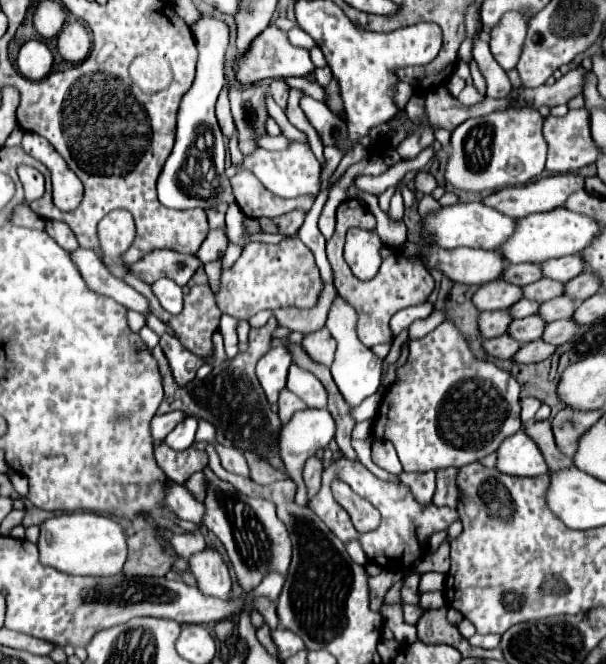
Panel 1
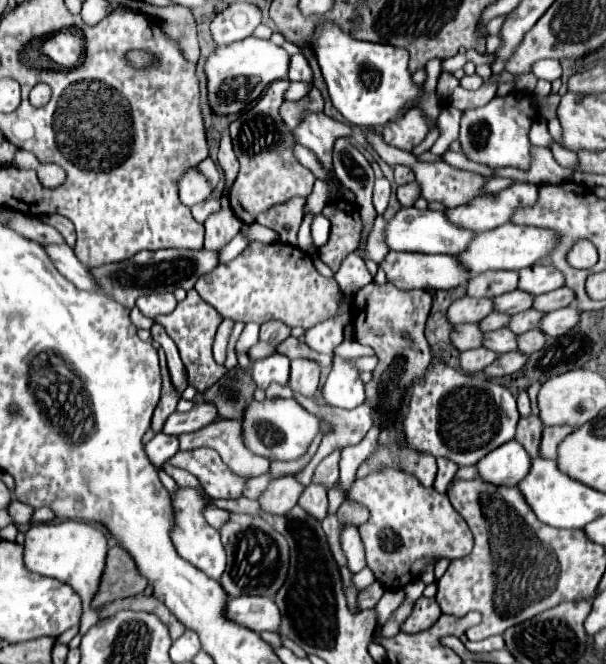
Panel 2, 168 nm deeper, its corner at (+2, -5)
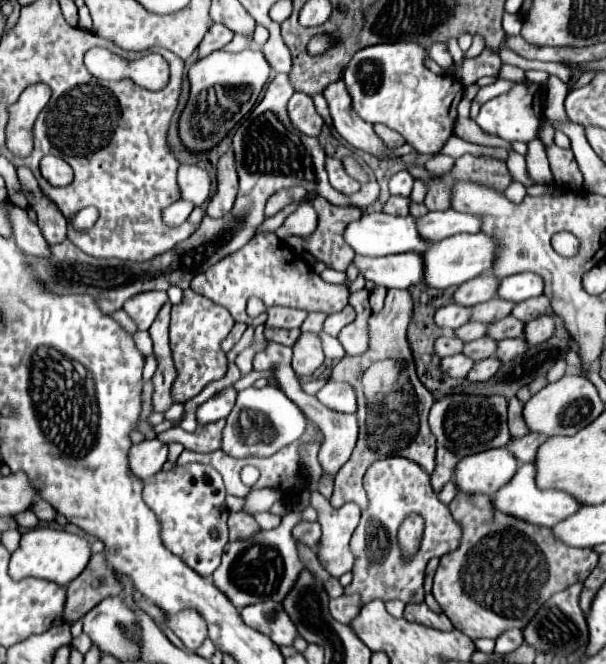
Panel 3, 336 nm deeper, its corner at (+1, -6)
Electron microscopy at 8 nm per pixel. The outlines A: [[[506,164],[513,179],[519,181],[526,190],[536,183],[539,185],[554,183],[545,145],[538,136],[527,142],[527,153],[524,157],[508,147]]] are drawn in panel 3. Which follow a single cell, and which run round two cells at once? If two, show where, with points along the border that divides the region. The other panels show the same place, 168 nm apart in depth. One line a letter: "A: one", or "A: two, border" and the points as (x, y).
A: two, border (524, 157), (523, 160), (526, 164), (527, 172), (536, 182)

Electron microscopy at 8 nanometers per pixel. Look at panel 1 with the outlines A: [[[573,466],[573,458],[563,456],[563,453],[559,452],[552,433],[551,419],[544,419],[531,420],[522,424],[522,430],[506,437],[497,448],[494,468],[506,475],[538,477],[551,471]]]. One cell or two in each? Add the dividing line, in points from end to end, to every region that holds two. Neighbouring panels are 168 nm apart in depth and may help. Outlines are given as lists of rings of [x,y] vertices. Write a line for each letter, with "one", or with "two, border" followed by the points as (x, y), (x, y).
A: two, border (522, 429), (538, 449), (549, 471)

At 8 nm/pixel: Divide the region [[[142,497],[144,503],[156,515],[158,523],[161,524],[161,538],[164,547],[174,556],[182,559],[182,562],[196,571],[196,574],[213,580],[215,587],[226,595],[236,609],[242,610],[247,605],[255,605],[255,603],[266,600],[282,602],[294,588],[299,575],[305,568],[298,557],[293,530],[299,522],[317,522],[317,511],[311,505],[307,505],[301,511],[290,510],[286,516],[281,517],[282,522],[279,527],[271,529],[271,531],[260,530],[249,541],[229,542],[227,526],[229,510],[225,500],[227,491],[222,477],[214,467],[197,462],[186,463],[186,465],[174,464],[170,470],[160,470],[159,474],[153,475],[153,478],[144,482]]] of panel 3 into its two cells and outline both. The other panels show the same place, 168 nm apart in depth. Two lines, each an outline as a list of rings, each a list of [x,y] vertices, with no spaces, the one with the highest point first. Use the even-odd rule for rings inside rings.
[[[197,462],[174,464],[170,470],[160,470],[159,474],[144,482],[142,497],[161,524],[164,547],[196,574],[210,579],[220,565],[223,549],[229,542],[227,491],[218,471]]]
[[[307,505],[301,511],[292,509],[281,518],[279,527],[271,531],[260,530],[249,541],[228,542],[223,549],[220,565],[213,571],[210,579],[236,609],[242,610],[247,605],[266,600],[282,602],[305,568],[298,557],[293,530],[299,522],[317,522],[317,511]]]

